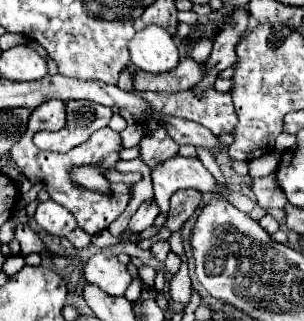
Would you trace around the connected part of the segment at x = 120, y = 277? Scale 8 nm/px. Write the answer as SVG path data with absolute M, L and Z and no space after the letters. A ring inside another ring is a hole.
M100 251L88 259L84 269L86 283L98 285L102 291L110 295L124 295L126 287L132 281L126 265L118 261L118 257L110 255L108 251Z

